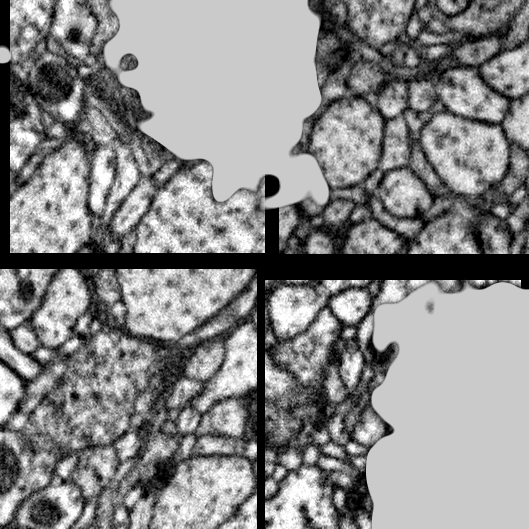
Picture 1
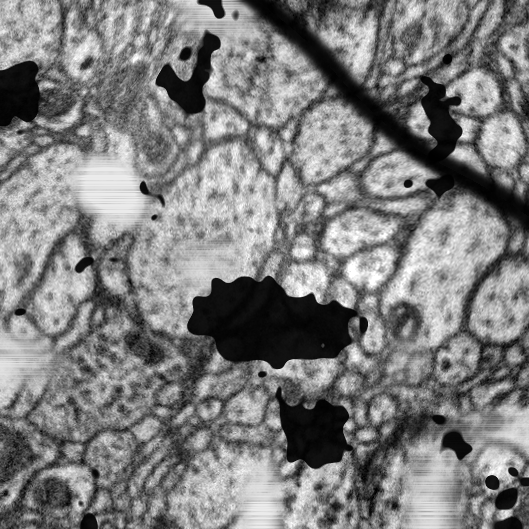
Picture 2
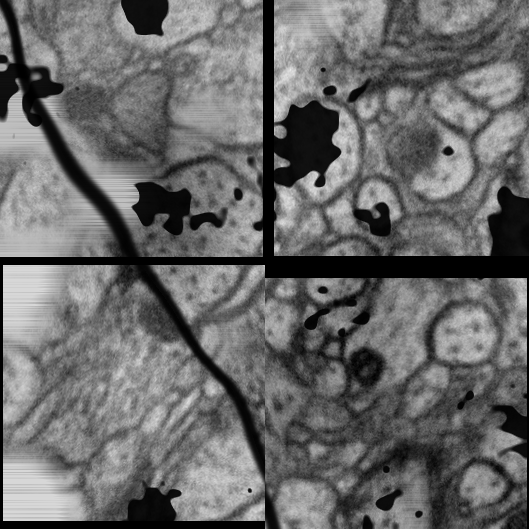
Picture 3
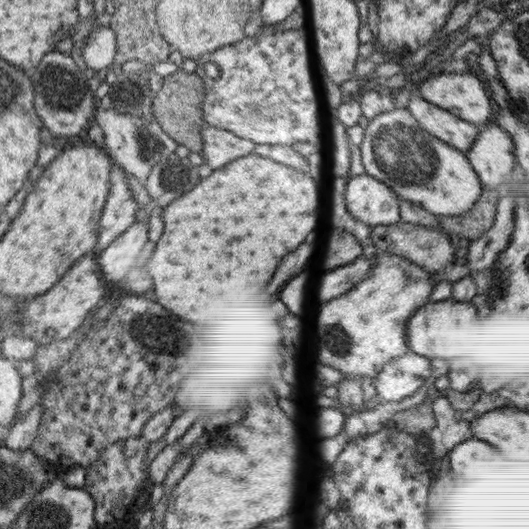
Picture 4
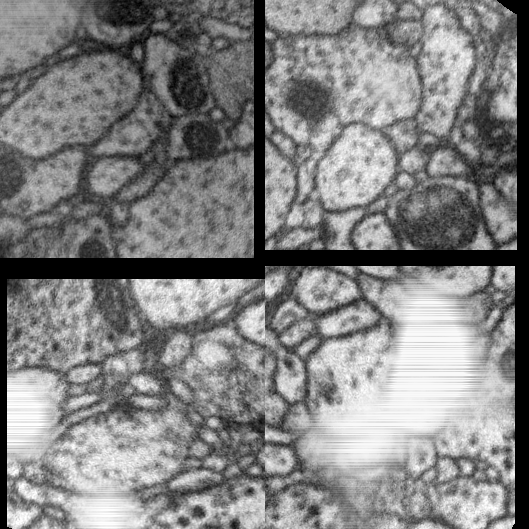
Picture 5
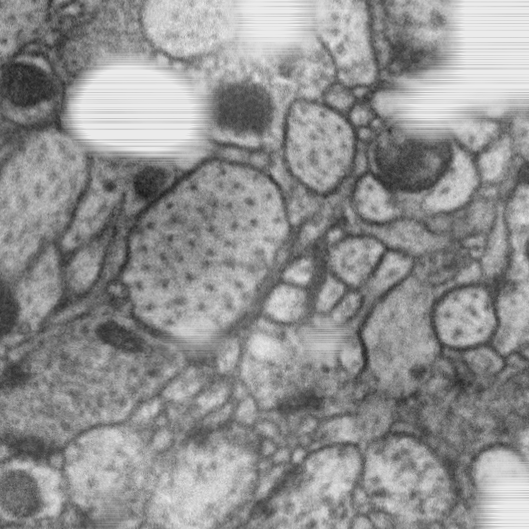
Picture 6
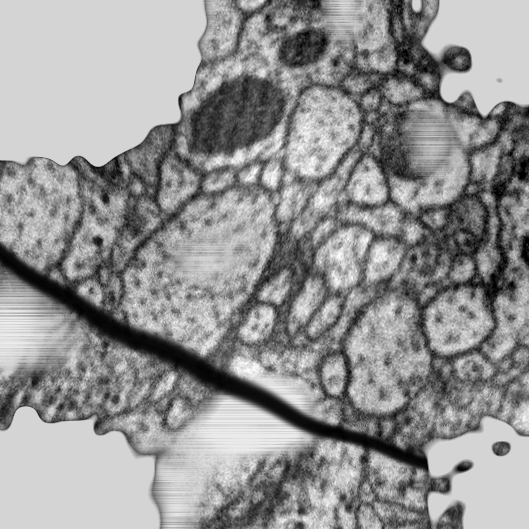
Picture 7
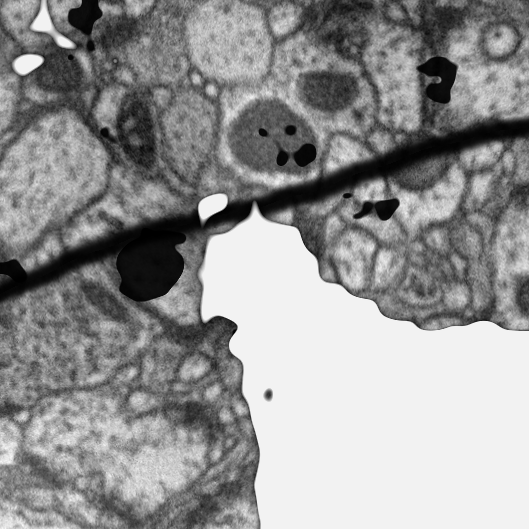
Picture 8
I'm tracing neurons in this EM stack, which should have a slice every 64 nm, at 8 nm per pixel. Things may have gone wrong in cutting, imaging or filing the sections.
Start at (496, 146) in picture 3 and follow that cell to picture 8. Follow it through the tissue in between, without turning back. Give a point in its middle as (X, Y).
(480, 186)

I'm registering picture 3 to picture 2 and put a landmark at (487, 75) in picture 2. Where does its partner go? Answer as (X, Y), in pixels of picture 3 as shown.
(520, 63)

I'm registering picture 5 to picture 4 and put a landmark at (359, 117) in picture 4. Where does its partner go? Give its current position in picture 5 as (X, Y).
(421, 170)

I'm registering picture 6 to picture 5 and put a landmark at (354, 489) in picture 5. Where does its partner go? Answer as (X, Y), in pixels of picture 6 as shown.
(433, 422)

